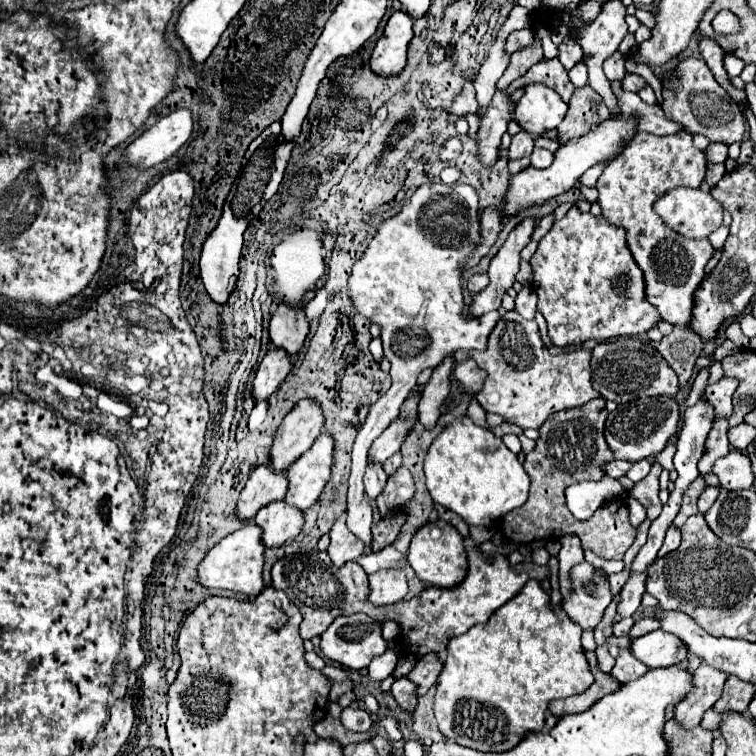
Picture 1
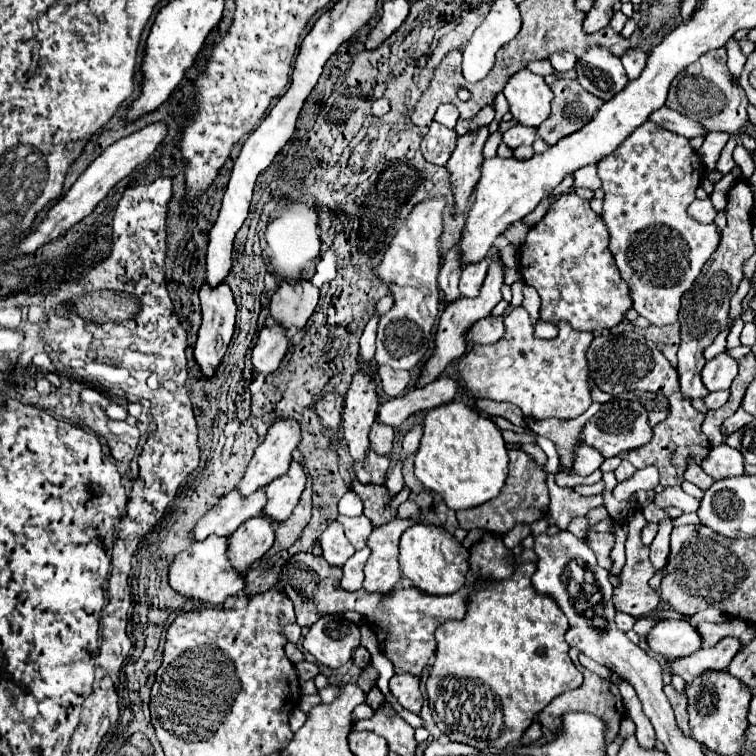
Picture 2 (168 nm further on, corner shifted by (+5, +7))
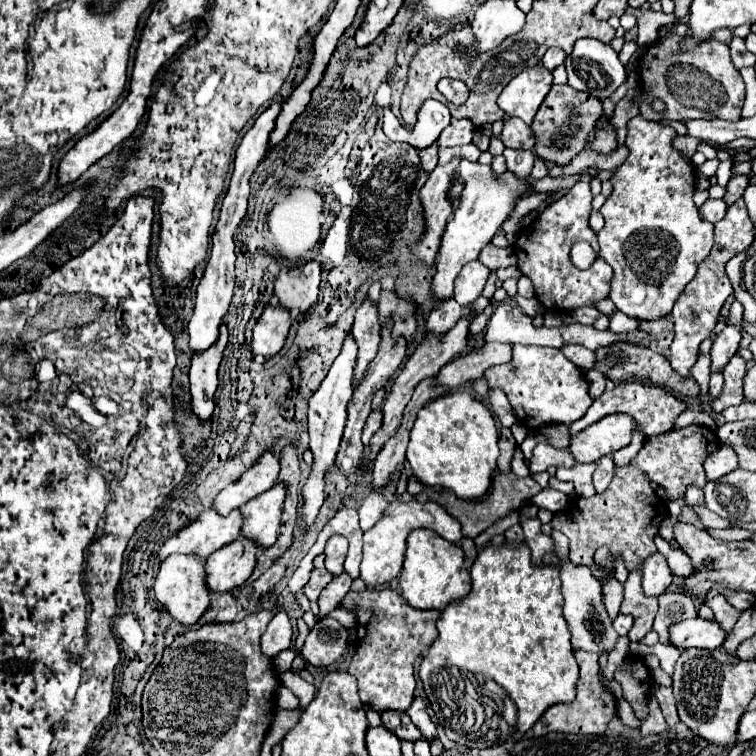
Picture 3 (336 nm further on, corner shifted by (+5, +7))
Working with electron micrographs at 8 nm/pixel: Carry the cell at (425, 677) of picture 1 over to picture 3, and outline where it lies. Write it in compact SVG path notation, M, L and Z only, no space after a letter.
M415 696L413 706L409 706L407 714L409 714L409 718L413 720L413 724L423 732L423 736L425 736L427 740L437 738L435 724L431 722L431 718L429 718L429 714L427 714L427 710L425 710L425 702L423 702L421 696Z

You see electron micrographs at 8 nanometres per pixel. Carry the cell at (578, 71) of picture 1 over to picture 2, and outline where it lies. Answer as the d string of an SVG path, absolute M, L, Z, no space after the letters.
M553 52L549 56L549 62L557 72L565 72L565 70L573 70L573 66L577 64L577 58L575 54L569 54L569 52Z

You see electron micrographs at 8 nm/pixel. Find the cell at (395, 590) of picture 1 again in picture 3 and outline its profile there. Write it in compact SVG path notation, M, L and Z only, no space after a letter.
M393 502L387 506L385 516L363 534L363 562L361 562L361 580L369 586L369 588L377 588L383 584L389 584L391 580L395 580L401 572L401 564L403 564L403 556L405 556L405 540L409 536L411 530L415 528L429 528L435 530L437 534L441 534L445 540L449 542L459 542L463 538L463 534L459 534L459 524L435 502Z

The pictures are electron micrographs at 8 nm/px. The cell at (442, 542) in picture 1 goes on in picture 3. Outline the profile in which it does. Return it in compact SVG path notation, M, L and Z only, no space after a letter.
M417 528L407 538L407 552L403 560L403 570L399 576L399 588L403 598L421 610L443 610L451 600L463 598L471 590L469 570L465 568L463 550L457 544L447 542L437 532L427 528Z

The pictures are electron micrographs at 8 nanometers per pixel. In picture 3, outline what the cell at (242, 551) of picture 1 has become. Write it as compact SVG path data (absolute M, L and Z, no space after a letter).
M173 554L159 566L155 580L155 598L169 610L169 614L185 626L193 626L201 614L209 608L211 590L205 590L205 560L193 558L193 554Z

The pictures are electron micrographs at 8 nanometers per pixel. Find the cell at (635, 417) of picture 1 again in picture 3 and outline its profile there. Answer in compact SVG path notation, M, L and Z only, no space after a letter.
M609 414L575 434L569 448L577 462L597 462L599 458L627 446L633 430L635 426L629 414Z

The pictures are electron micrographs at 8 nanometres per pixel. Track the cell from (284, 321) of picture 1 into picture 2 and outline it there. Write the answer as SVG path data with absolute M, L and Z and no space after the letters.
M301 280L295 284L281 282L279 288L271 296L269 312L273 320L285 328L303 328L309 316L315 312L319 302L319 288L309 280Z

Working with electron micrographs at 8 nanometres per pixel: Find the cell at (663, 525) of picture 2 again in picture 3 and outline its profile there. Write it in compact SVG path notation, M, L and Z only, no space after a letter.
M661 552L651 554L643 562L643 590L647 596L663 594L673 580L673 574L667 566L667 560Z

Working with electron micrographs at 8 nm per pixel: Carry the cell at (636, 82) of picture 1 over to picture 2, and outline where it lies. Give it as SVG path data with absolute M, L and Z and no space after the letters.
M589 46L575 66L577 82L601 100L609 100L627 86L627 74L617 56L601 46Z

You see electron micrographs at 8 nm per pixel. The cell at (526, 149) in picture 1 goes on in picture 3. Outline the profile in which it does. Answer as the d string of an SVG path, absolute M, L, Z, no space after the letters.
M509 118L503 126L503 132L499 136L503 140L503 144L507 148L525 148L525 150L533 150L535 146L535 138L533 138L533 130L521 122L519 118Z

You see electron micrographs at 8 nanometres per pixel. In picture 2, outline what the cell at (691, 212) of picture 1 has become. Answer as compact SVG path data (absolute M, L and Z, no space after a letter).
M709 198L695 200L695 202L689 206L689 214L691 214L693 218L697 218L699 222L707 222L707 224L713 222L715 216L717 216L717 212L715 212L715 208L713 208L713 204L711 204Z

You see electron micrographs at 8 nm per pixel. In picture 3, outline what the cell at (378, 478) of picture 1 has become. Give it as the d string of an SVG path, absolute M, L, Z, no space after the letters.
M365 300L361 308L355 312L355 324L353 324L353 338L357 342L359 354L355 364L355 378L353 386L365 378L365 370L369 370L369 362L377 356L379 350L379 320L377 320L377 306L371 304L371 300Z

